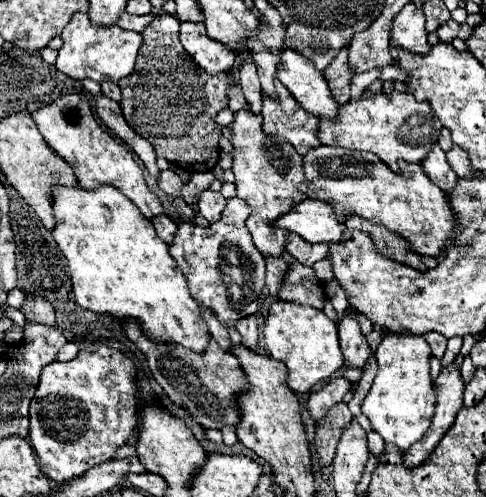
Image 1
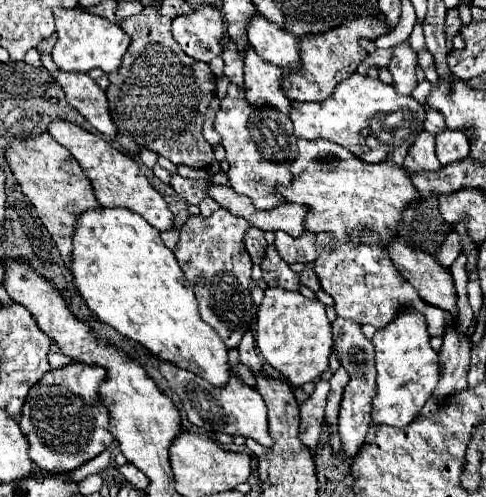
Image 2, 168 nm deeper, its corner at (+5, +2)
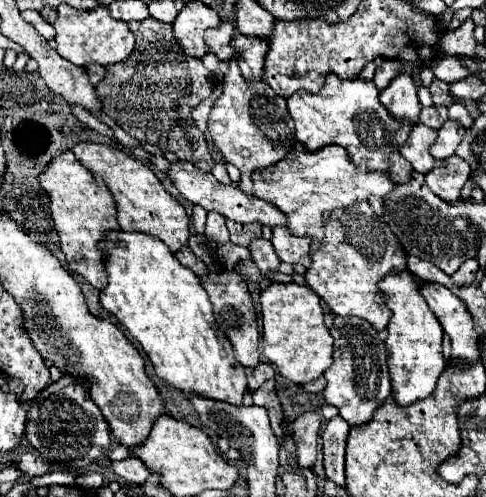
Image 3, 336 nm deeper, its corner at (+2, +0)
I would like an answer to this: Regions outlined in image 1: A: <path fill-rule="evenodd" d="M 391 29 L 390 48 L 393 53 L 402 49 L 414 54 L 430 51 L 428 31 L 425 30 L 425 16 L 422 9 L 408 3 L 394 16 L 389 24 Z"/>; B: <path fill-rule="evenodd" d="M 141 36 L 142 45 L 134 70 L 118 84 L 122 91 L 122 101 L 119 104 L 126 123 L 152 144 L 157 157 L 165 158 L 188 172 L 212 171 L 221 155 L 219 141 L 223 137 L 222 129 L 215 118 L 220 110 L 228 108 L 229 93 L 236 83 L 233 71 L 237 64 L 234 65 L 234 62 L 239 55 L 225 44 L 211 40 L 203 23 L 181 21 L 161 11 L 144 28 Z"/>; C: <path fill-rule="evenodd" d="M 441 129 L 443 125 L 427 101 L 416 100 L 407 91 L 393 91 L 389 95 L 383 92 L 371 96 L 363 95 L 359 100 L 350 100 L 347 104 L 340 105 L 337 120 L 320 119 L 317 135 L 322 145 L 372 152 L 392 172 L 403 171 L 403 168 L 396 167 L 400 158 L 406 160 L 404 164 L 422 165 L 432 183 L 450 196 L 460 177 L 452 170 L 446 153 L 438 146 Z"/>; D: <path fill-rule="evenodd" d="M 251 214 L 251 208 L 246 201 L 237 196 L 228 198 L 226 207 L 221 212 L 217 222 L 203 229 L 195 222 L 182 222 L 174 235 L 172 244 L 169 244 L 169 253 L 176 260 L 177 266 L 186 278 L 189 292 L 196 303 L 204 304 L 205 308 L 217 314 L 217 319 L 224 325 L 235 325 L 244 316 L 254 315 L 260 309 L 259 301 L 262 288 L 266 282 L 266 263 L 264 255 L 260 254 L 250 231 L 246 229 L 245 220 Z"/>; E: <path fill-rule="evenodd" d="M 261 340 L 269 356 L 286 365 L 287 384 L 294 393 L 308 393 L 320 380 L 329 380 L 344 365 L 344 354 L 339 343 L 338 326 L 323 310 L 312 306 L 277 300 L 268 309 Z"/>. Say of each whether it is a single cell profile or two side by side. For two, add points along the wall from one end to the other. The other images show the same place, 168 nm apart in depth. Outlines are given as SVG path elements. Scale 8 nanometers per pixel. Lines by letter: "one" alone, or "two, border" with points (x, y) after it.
A: one
B: two, border (181, 21), (178, 25), (179, 42), (196, 63), (209, 75), (232, 71)
C: two, border (437, 142), (425, 156), (422, 164)
D: one
E: one

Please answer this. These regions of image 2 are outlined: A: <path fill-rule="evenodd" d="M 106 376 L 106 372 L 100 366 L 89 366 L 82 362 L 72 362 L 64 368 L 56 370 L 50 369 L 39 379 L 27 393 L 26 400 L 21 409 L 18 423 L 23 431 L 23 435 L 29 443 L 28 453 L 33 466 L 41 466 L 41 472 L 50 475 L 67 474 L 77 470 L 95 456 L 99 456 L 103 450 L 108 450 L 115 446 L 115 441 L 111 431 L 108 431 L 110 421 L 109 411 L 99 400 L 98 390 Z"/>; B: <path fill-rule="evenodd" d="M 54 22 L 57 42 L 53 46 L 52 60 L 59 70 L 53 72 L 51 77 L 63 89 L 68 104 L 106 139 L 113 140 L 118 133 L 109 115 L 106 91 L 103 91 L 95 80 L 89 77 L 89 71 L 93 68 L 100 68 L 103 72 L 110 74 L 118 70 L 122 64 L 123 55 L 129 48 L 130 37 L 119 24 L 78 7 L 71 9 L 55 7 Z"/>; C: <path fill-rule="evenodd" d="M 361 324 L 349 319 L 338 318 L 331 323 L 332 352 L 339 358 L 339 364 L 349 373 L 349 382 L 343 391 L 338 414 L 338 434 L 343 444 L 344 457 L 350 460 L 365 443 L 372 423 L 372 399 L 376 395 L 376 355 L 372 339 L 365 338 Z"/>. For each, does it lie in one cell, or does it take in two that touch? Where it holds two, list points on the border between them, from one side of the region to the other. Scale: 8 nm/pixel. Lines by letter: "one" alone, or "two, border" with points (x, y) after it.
A: one
B: two, border (59, 70), (74, 72), (88, 73)
C: one

